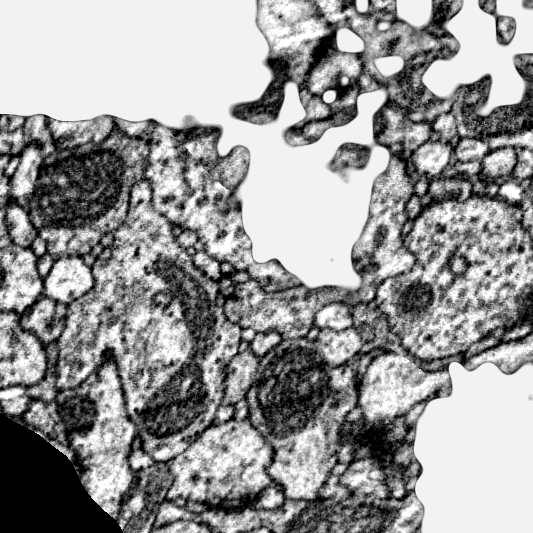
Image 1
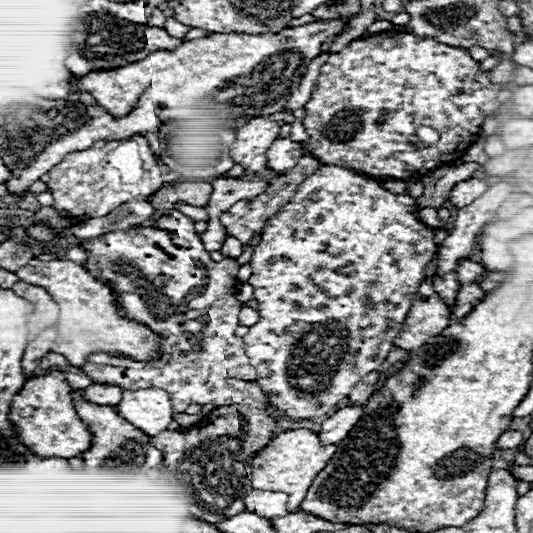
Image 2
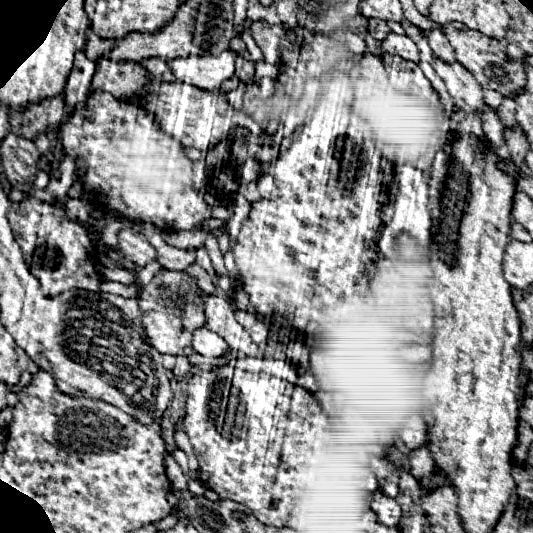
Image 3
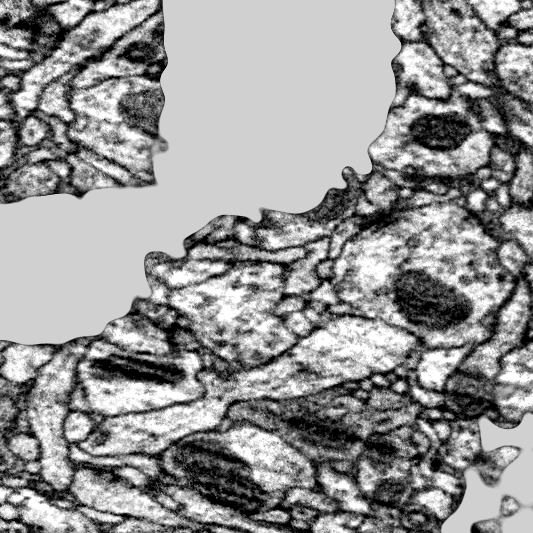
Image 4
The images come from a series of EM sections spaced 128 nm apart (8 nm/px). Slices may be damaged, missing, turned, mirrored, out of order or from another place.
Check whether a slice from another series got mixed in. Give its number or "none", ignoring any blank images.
none

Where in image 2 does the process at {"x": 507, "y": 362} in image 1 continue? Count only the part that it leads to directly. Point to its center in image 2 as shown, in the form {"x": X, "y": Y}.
{"x": 224, "y": 79}

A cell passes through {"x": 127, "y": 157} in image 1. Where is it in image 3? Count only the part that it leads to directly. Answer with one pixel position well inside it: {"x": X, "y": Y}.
{"x": 308, "y": 54}

